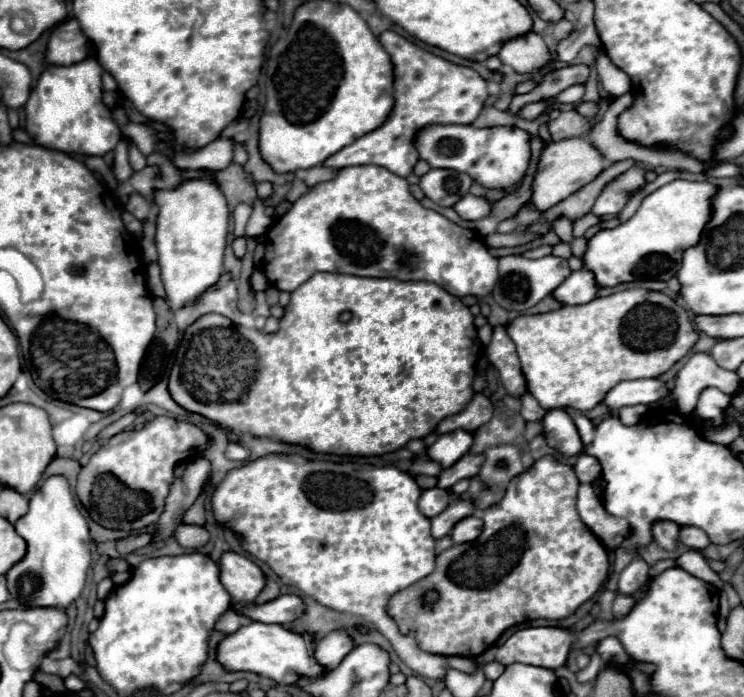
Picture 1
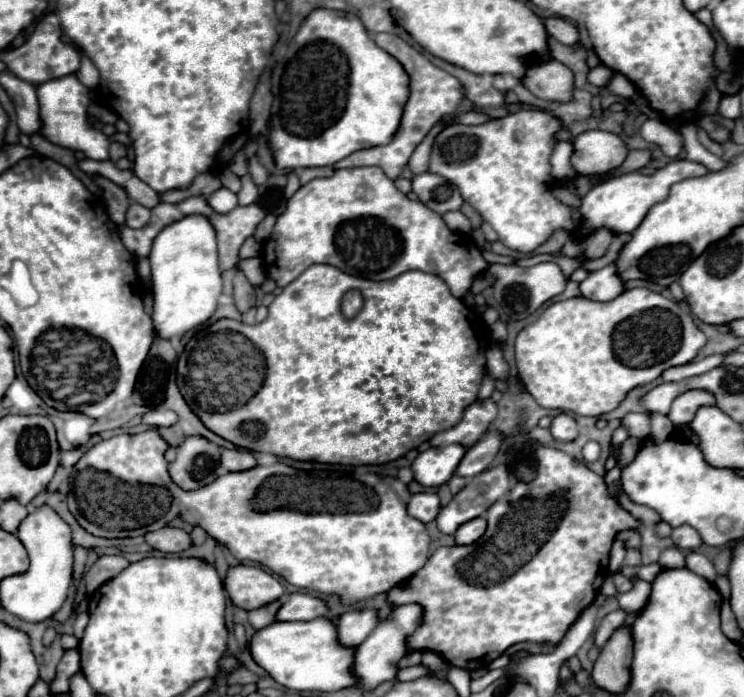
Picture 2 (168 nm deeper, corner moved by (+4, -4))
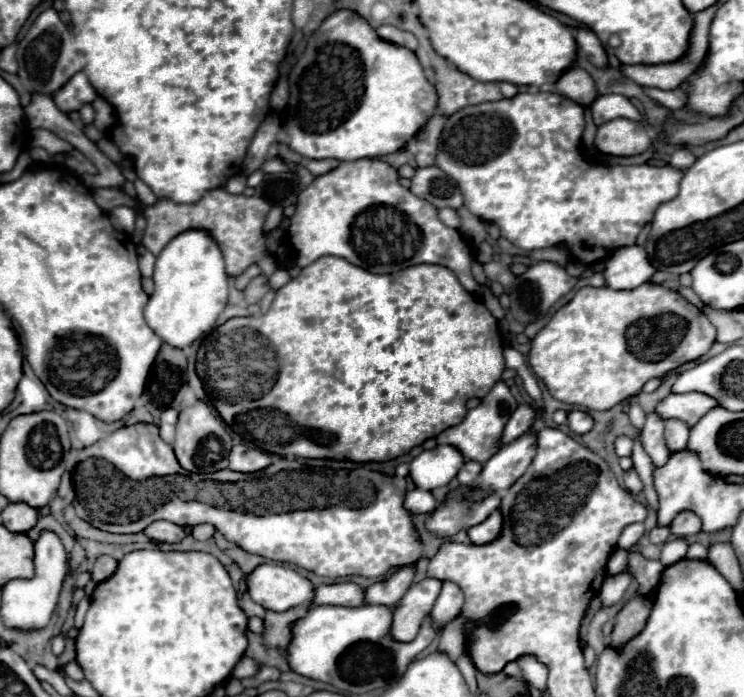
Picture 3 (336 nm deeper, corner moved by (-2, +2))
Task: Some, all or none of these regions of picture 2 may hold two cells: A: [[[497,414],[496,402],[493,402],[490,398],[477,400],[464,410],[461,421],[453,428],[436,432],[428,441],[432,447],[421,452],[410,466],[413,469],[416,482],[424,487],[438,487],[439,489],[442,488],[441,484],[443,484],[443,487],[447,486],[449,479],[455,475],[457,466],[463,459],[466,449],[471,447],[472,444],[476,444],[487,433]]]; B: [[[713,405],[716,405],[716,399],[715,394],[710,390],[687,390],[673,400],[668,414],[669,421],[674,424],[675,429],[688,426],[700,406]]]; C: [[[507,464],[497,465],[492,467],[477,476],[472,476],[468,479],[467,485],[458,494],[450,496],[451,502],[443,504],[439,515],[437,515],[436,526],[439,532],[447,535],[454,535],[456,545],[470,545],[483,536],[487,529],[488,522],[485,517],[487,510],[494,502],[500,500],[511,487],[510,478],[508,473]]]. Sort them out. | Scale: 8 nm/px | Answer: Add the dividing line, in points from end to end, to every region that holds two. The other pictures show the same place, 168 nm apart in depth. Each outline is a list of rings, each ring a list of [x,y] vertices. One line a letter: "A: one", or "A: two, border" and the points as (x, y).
A: two, border (432, 447), (449, 443), (460, 443), (465, 449)
B: one
C: two, border (484, 516), (479, 515), (465, 521), (454, 534)

